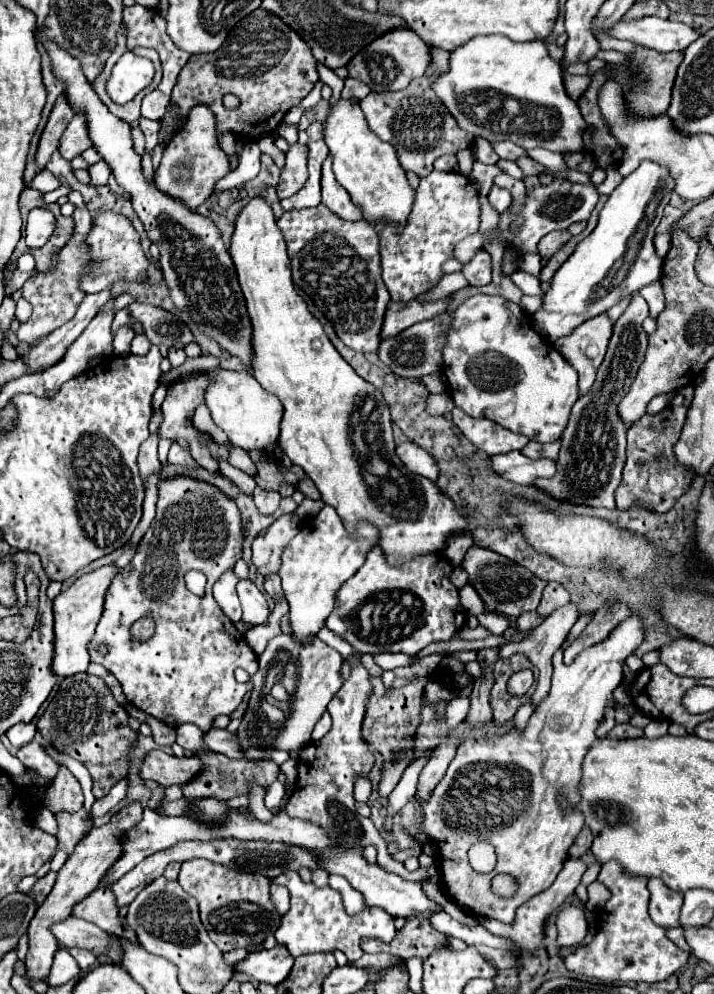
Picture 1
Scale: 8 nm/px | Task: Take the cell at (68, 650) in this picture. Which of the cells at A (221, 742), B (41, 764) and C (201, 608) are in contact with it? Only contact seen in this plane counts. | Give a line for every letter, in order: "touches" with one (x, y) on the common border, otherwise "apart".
A: apart
B: apart
C: touches (99, 618)

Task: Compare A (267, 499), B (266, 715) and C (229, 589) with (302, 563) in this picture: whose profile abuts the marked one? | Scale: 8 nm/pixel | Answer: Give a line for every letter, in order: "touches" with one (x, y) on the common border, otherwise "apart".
A: apart
B: touches (301, 643)
C: apart

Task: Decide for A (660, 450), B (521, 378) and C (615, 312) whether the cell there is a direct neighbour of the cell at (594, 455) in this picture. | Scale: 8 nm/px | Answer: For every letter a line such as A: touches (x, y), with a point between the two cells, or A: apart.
A: touches (618, 485)
B: touches (568, 417)
C: touches (624, 309)

